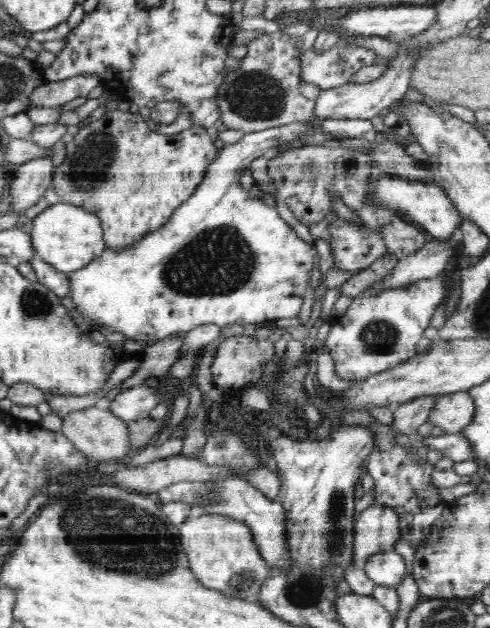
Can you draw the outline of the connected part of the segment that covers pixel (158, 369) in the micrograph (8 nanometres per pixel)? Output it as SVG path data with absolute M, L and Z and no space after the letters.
M167 336L166 339L154 343L151 347L145 347L140 367L132 377L120 385L122 390L142 385L150 377L166 376L172 365L176 363L185 338L176 337L169 340Z

